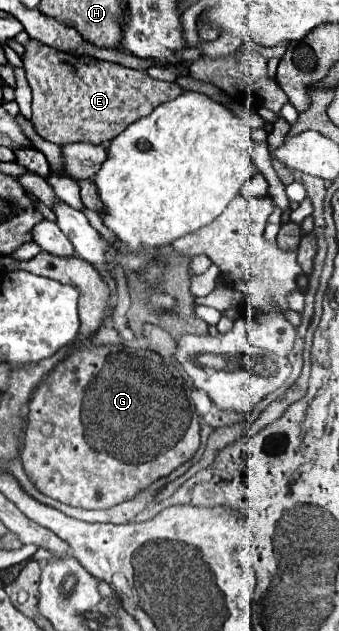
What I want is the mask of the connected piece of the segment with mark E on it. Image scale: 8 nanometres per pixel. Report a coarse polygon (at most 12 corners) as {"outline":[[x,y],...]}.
{"outline":[[27,40],[33,128],[111,142],[183,92]]}

